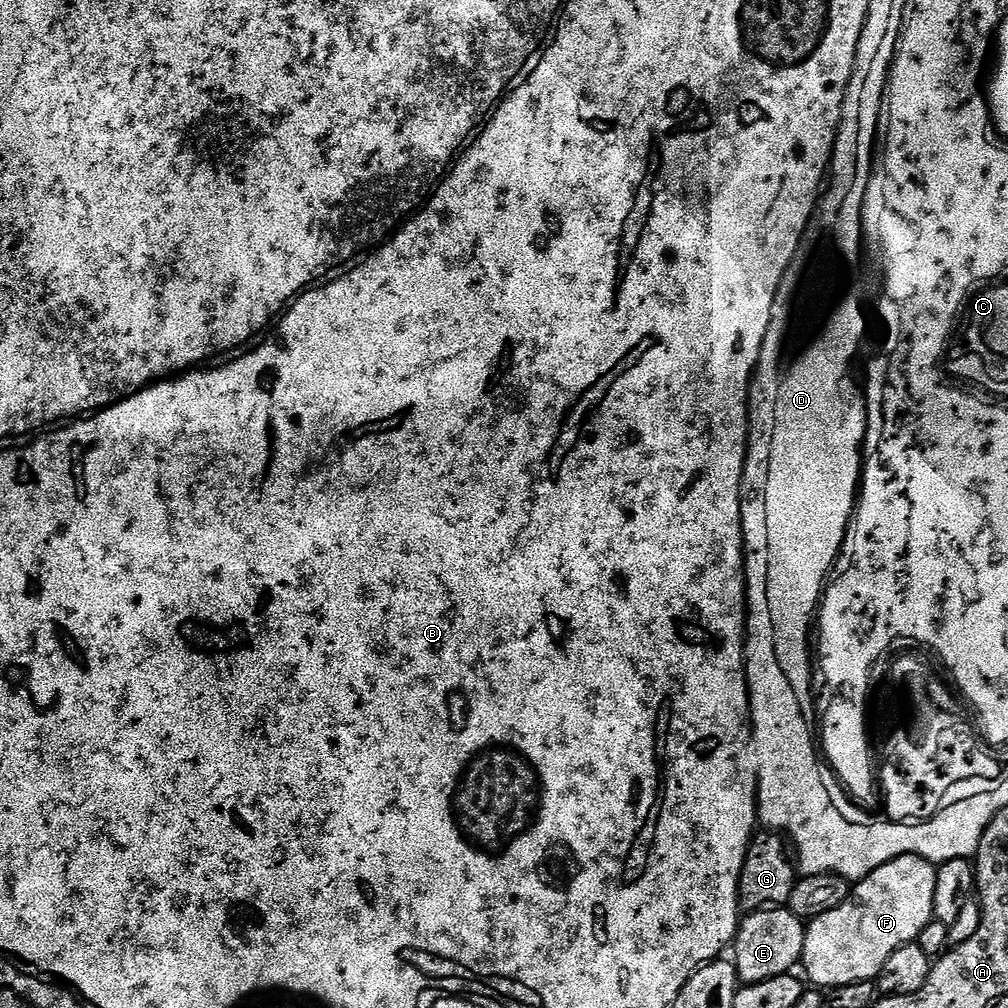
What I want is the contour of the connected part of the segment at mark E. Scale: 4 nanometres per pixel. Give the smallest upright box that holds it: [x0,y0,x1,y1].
[734,906,805,985]

